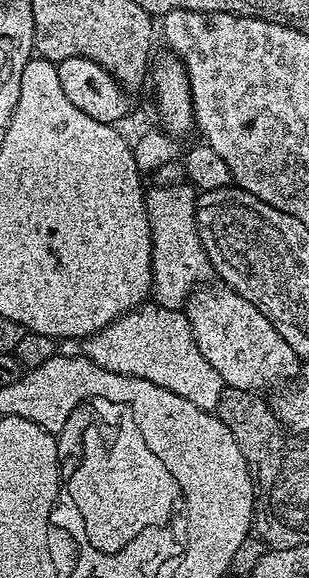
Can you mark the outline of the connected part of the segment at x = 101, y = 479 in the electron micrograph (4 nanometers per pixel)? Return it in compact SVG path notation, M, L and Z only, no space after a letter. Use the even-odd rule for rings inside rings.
M83 394L83 398L74 403L75 406L67 410L67 418L63 418L63 426L55 426L55 430L43 426L43 422L35 422L35 418L20 418L35 429L42 429L56 448L59 463L56 465L58 488L54 502L59 506L81 506L87 522L115 522L115 526L111 526L115 534L107 534L95 549L101 550L105 560L137 562L141 546L137 542L137 522L163 520L169 500L188 503L191 494L181 492L178 484L167 484L175 470L171 470L171 466L151 450L147 434L143 434L143 425L139 418L135 418L135 406L131 406L127 398L111 398L111 394ZM159 482L165 482L167 486L159 486ZM159 502L165 502L165 514L159 514ZM146 506L149 508L147 520Z

